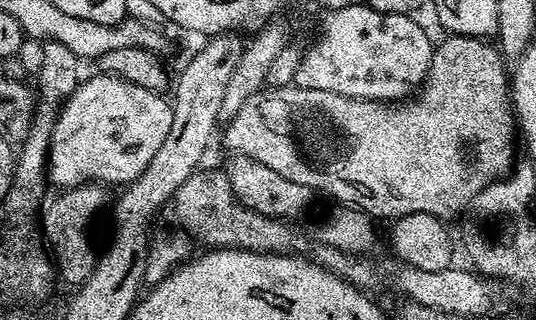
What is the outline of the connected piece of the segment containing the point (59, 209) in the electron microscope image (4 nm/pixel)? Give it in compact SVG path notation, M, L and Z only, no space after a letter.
M89 183L78 185L75 189L64 189L57 192L60 194L53 201L51 198L43 210L42 233L50 246L55 272L59 280L61 277L66 284L72 287L79 287L96 266L98 253L97 250L92 250L92 245L88 242L88 220L99 211L100 204L104 201L104 192L106 192L105 186L100 183Z

